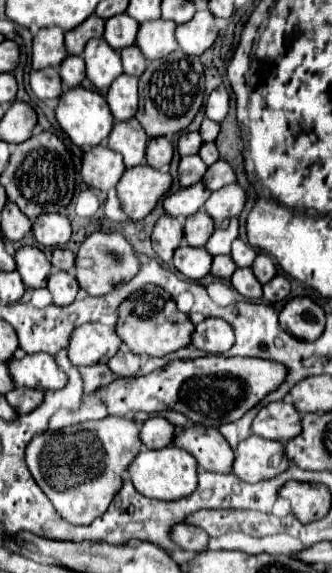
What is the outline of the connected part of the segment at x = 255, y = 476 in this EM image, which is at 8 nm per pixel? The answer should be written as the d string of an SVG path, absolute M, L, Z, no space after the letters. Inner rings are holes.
M251 435L235 449L233 473L247 483L259 483L277 477L289 463L283 443Z

